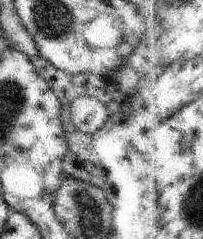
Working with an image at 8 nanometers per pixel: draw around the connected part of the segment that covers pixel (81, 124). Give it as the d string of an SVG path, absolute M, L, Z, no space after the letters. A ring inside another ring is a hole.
M80 95L69 106L69 120L83 133L101 129L108 118L107 106L95 96Z

